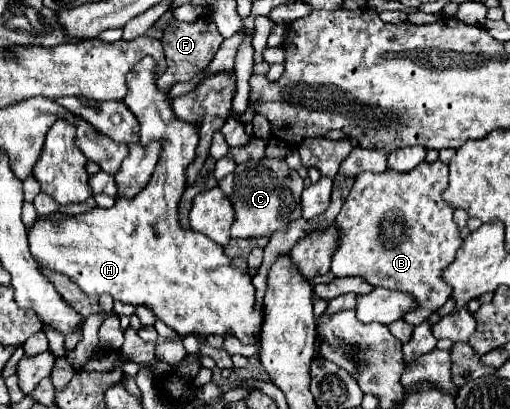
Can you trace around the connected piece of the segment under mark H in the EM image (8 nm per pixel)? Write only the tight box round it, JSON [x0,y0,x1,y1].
[28,60,264,344]

